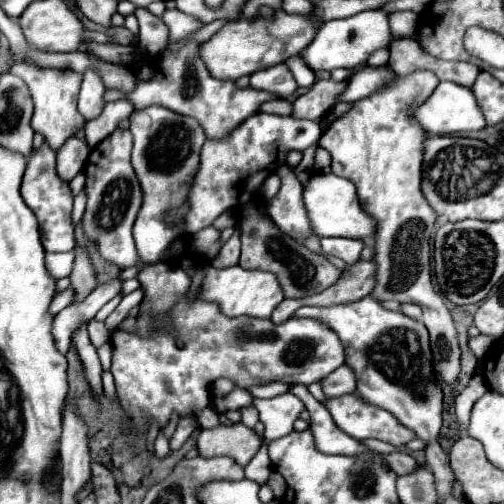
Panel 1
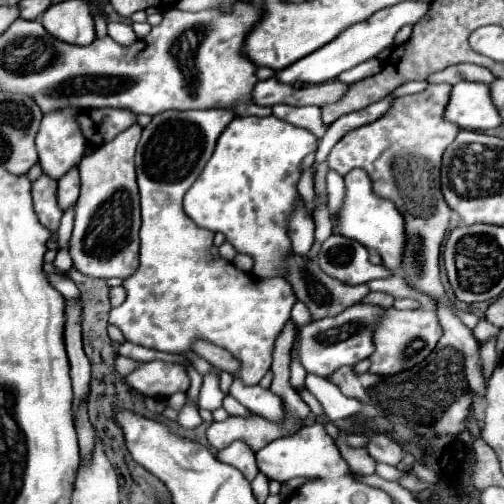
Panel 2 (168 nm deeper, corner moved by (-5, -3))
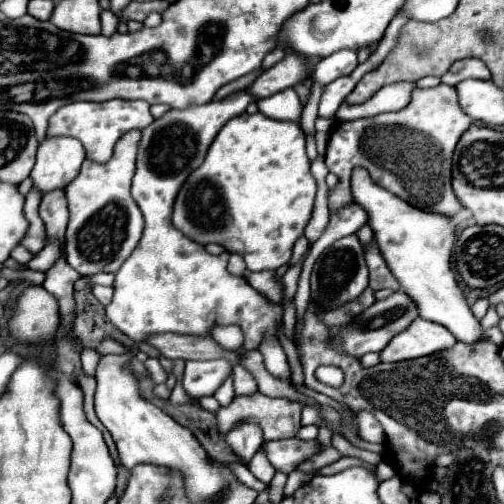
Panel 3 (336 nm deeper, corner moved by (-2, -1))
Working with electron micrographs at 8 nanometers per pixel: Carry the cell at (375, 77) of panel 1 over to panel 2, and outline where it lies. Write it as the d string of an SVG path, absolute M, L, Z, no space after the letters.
M410 81L410 83L404 83L402 87L398 87L392 95L396 95L396 97L400 97L400 95L412 95L412 93L424 91L426 87L428 87L426 81Z

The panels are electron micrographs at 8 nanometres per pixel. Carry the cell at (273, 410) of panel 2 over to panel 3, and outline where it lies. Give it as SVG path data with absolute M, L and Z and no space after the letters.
M233 367L233 385L235 385L235 395L253 395L257 393L257 383L255 379L241 367Z

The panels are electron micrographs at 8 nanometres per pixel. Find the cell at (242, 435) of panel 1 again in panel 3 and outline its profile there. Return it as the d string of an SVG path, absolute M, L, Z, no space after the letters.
M257 393L251 397L235 397L233 403L229 407L221 407L215 417L217 417L217 429L221 435L227 435L233 427L241 423L255 423L261 427L263 439L271 441L271 439L287 439L297 435L297 431L301 429L301 409L303 407L299 403L293 403L289 399L271 399Z

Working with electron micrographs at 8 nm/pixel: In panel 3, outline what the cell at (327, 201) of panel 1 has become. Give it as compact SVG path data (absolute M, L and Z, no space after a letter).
M355 167L351 175L351 195L357 205L361 205L367 213L367 225L373 229L373 239L377 249L381 251L387 267L395 275L413 303L419 309L419 317L427 321L441 323L447 327L459 341L473 343L483 337L479 321L473 317L463 291L457 281L457 273L451 261L455 229L451 219L445 215L429 213L411 207L397 195L373 183L369 171L363 167Z

